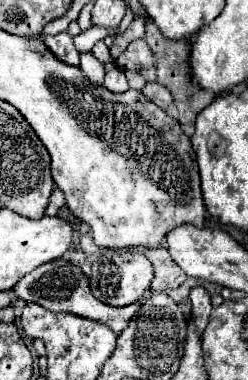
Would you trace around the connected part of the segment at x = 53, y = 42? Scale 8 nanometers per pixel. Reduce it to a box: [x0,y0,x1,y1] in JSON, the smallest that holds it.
[43,32,79,66]

